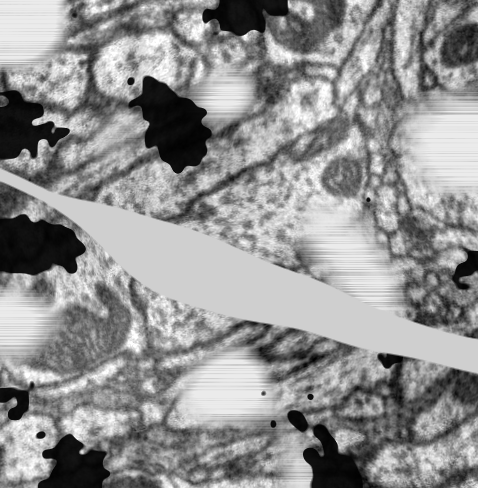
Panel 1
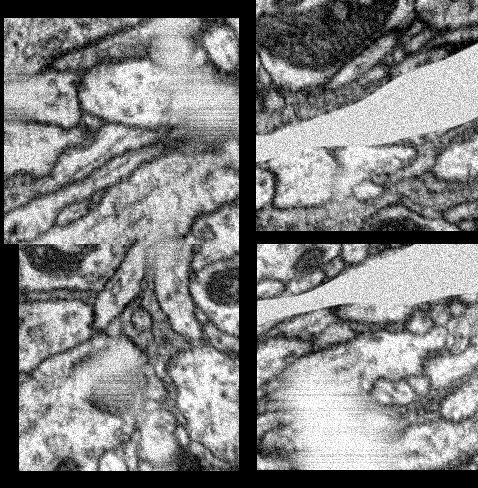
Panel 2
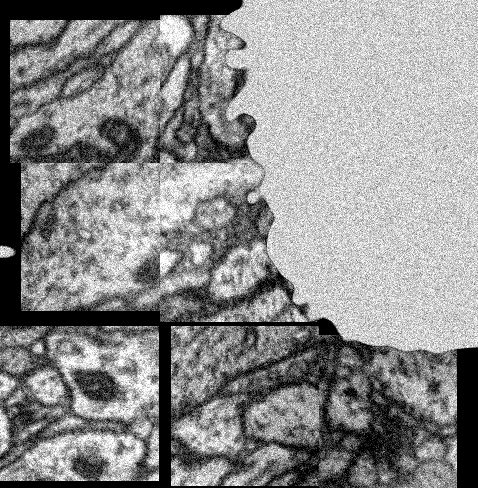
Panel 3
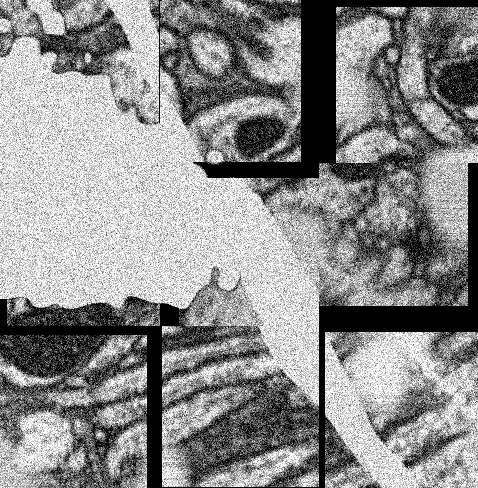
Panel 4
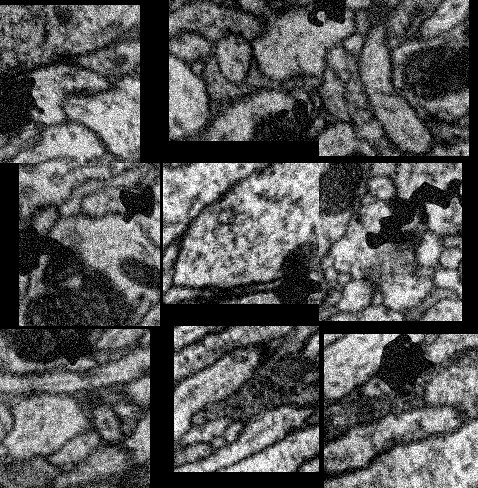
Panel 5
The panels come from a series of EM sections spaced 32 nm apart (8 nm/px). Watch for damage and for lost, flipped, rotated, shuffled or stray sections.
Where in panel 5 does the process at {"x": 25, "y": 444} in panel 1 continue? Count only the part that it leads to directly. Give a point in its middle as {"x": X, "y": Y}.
{"x": 43, "y": 422}

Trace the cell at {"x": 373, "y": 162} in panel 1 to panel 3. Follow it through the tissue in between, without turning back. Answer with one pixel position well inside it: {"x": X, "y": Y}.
{"x": 349, "y": 356}

